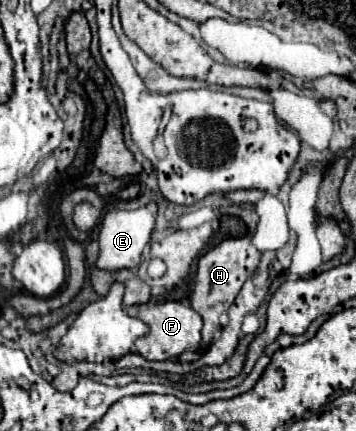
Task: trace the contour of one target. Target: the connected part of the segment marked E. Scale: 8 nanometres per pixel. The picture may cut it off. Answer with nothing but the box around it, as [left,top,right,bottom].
[97,202,157,270]

